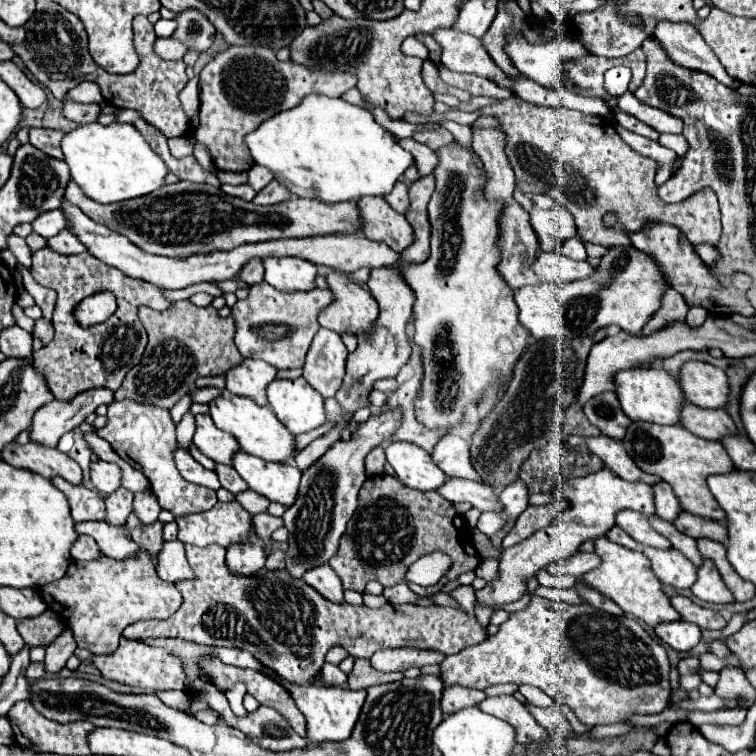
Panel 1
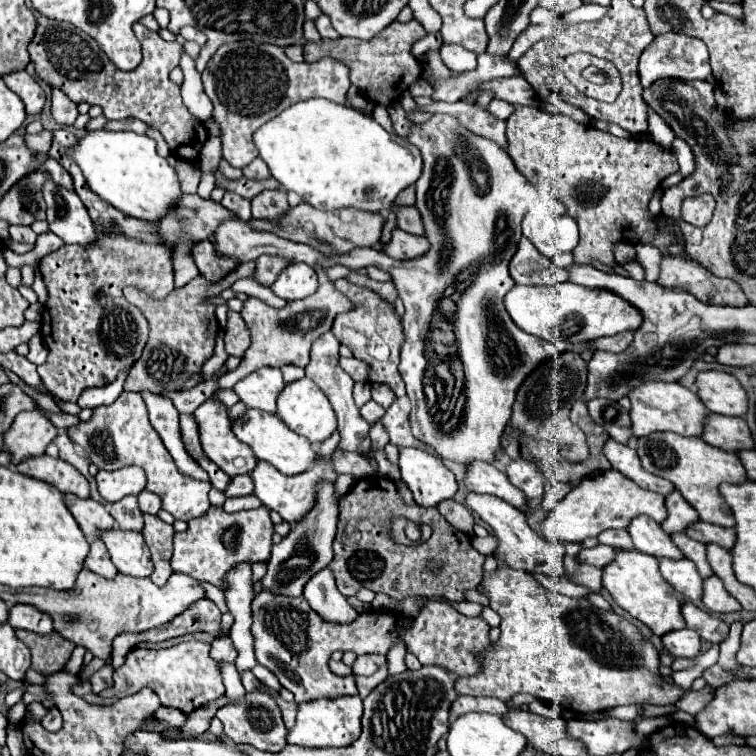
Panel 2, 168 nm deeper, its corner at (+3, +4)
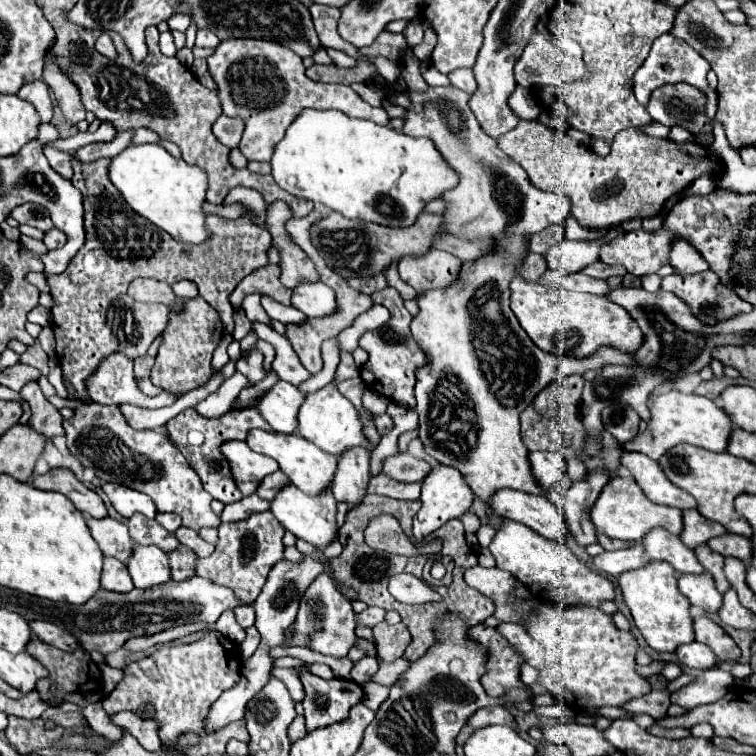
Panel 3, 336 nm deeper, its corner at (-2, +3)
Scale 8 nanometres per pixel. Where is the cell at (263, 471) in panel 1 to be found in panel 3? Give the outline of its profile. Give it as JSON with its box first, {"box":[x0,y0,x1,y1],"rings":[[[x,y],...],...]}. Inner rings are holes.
{"box":[271,485,337,549],"rings":[[[287,485],[279,491],[279,495],[273,499],[271,503],[271,513],[277,517],[277,521],[291,531],[297,539],[303,539],[311,545],[315,545],[317,549],[325,549],[331,541],[337,539],[337,501],[331,493],[331,489],[327,489],[323,495],[319,497],[311,497],[305,495],[303,491],[295,489],[293,485]]]}

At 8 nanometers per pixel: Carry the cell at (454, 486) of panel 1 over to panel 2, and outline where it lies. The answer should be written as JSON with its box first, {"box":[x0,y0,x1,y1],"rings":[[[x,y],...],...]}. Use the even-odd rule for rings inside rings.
{"box":[464,492,566,578],"rings":[[[468,492],[464,502],[474,514],[478,514],[486,524],[492,526],[494,536],[500,542],[500,546],[496,548],[496,554],[510,568],[518,568],[518,570],[526,570],[526,572],[540,572],[540,574],[554,576],[554,578],[562,578],[566,574],[564,546],[560,542],[548,542],[540,534],[530,530],[530,526],[526,524],[526,516],[518,508],[514,508],[508,502],[502,502],[490,494],[474,494],[474,492]]]}

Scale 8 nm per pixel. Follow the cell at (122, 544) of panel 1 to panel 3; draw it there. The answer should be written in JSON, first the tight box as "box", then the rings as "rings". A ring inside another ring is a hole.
{"box":[129,545,171,589],"rings":[[[137,545],[131,561],[129,573],[137,589],[149,589],[161,583],[171,581],[171,567],[167,555],[159,547],[153,545]]]}

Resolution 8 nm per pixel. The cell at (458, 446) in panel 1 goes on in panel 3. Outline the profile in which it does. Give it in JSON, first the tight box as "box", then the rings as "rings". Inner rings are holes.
{"box":[491,489,571,545],"rings":[[[501,489],[493,495],[491,503],[499,515],[523,523],[525,527],[537,531],[537,535],[543,535],[545,539],[559,541],[561,545],[565,545],[567,535],[571,533],[567,531],[563,511],[549,499],[513,489]]]}

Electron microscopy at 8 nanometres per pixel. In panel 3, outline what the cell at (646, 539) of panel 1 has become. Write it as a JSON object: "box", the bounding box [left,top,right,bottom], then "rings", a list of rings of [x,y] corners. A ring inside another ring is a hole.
{"box":[643,529,705,575],"rings":[[[653,529],[647,533],[647,537],[643,539],[643,547],[649,559],[657,559],[657,561],[667,561],[669,565],[675,567],[675,571],[687,575],[699,575],[705,569],[697,563],[695,553],[683,545],[683,541],[677,535],[671,535],[669,531],[663,529]]]}

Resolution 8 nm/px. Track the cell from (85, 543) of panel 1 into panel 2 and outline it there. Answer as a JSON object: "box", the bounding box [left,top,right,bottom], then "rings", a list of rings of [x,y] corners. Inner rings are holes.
{"box":[84,538,118,578],"rings":[[[94,538],[94,540],[90,542],[90,554],[86,556],[84,566],[86,566],[88,570],[104,576],[104,578],[114,578],[116,572],[118,572],[118,570],[114,568],[114,564],[112,564],[112,560],[110,560],[110,554],[108,554],[108,550],[106,550],[106,546],[104,546],[104,542],[102,542],[100,538]]]}

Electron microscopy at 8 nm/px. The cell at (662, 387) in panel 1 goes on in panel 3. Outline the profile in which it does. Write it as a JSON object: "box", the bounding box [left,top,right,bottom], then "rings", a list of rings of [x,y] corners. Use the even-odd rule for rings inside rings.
{"box":[621,389,733,461],"rings":[[[677,389],[659,395],[653,399],[651,405],[651,421],[643,433],[639,433],[635,439],[627,441],[621,445],[623,451],[637,451],[645,453],[647,457],[659,461],[671,447],[679,443],[689,443],[695,447],[703,447],[707,451],[723,453],[727,451],[727,443],[733,431],[733,423],[729,415],[719,409],[711,399],[707,397],[697,397],[697,395],[687,395]]]}

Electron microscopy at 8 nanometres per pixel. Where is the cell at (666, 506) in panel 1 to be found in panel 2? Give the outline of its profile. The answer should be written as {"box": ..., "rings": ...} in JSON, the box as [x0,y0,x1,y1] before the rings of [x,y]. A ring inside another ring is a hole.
{"box":[662,490,698,534],"rings":[[[672,490],[668,496],[666,496],[666,510],[668,510],[668,516],[666,516],[666,522],[662,522],[662,530],[668,532],[668,534],[674,534],[674,532],[682,532],[686,526],[690,526],[692,522],[698,520],[698,514],[696,510],[682,498],[682,494],[678,490]]]}

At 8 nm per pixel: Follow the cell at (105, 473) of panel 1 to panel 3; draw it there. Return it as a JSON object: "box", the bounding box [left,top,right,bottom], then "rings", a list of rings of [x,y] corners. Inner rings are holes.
{"box":[103,483,157,519],"rings":[[[107,483],[103,487],[103,491],[111,499],[117,513],[121,513],[125,519],[129,519],[133,513],[143,513],[149,519],[157,515],[157,509],[155,509],[155,503],[151,501],[151,497],[143,495],[141,491],[123,487],[119,483]]]}

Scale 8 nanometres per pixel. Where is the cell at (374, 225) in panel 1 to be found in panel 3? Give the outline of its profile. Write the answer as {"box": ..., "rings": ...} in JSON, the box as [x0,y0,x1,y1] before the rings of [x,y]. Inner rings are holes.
{"box":[399,249,461,297],"rings":[[[431,249],[427,255],[423,257],[405,257],[401,263],[399,263],[399,275],[405,283],[409,283],[415,291],[417,291],[417,297],[423,295],[425,291],[431,291],[431,289],[445,289],[445,287],[451,287],[457,279],[459,279],[459,271],[461,271],[461,261],[457,257],[453,257],[451,253],[447,251],[439,251],[439,249]]]}

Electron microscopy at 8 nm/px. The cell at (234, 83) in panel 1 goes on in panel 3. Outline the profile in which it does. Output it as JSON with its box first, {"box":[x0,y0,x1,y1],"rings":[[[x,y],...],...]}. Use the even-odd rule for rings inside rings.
{"box":[207,39,389,161],"rings":[[[223,39],[215,53],[207,57],[207,65],[217,83],[223,113],[241,117],[247,125],[239,149],[249,161],[269,161],[275,143],[283,139],[291,119],[303,109],[337,109],[345,111],[347,117],[369,119],[377,125],[389,123],[381,107],[371,107],[351,87],[311,81],[305,75],[301,57],[279,43],[265,39]]]}

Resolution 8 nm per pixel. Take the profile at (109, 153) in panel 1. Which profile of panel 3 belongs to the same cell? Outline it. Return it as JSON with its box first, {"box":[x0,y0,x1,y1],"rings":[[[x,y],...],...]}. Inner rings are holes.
{"box":[109,143,211,245],"rings":[[[147,143],[127,147],[117,157],[113,157],[109,177],[133,211],[149,219],[153,225],[169,233],[173,239],[199,245],[211,237],[203,213],[207,173],[201,167],[189,165],[183,159],[175,159],[157,143]]]}

